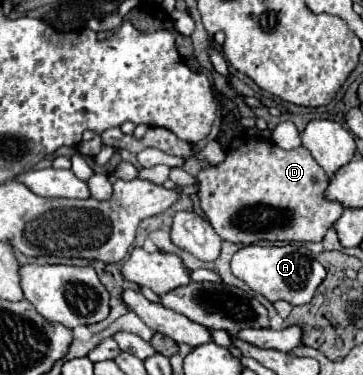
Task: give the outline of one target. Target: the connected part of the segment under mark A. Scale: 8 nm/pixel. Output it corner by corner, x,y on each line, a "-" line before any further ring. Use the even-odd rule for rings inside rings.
250,244
250,246
244,246
232,258
232,274
236,278
244,280
250,286
250,290
262,294
268,302
286,300
292,306
308,304
312,300
316,288
326,278
324,266
302,244
286,244
286,246

